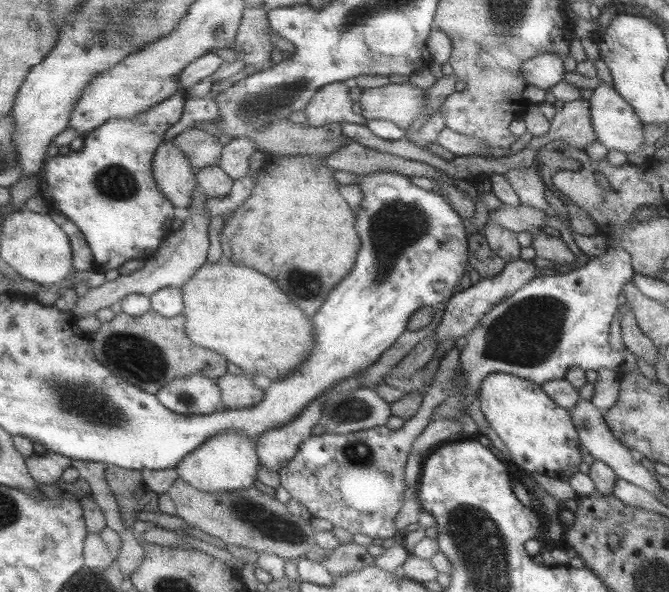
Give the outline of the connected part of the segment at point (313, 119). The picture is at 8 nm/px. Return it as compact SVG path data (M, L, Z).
M337 81L324 86L304 111L309 126L321 128L333 123L351 122L366 126L367 118L353 112L351 85Z

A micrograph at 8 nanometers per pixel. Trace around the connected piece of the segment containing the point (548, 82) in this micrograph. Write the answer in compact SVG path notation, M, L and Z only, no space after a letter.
M553 53L532 56L521 65L521 76L529 86L546 90L562 80L563 58Z

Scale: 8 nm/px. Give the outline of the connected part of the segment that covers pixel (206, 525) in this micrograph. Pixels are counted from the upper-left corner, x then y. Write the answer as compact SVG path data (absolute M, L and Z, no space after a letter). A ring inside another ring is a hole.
M179 477L168 492L176 506L176 516L207 534L220 538L227 546L246 547L258 554L271 553L297 561L315 548L316 532L311 521L291 514L277 498L253 485L236 491L205 492Z

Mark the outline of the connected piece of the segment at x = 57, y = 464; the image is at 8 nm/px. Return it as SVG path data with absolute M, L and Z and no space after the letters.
M49 450L41 454L33 453L26 459L31 476L37 482L41 482L41 484L53 484L56 487L57 482L63 476L63 472L69 466L72 466L73 462L73 458Z

